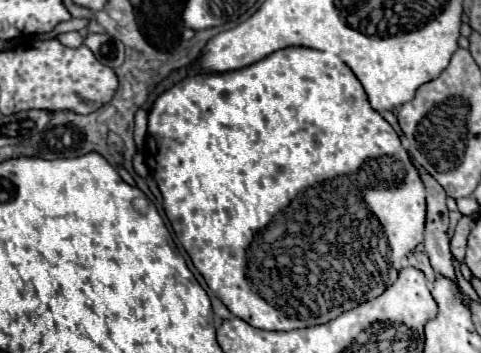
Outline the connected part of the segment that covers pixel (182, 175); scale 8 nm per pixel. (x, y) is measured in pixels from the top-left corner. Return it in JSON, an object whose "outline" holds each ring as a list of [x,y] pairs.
{"outline":[[[287,47],[271,53],[269,57],[221,75],[185,77],[175,87],[157,97],[149,111],[149,129],[145,139],[145,163],[157,181],[167,219],[177,233],[177,239],[189,253],[193,265],[207,281],[209,289],[225,303],[225,307],[251,327],[265,331],[293,331],[315,327],[337,319],[341,313],[381,295],[399,275],[405,251],[411,251],[423,241],[425,225],[425,189],[417,169],[411,165],[405,147],[393,127],[371,109],[367,95],[341,61],[323,51],[307,47]]]}

